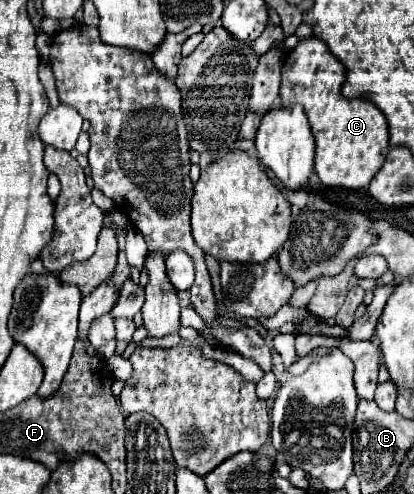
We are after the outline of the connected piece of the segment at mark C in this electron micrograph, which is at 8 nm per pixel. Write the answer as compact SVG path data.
M316 37L302 39L286 57L282 67L282 85L280 85L280 99L282 107L292 107L294 103L300 103L304 107L304 113L310 121L314 139L316 139L316 159L314 169L322 185L326 187L346 187L346 189L362 189L368 187L370 179L376 175L376 171L382 167L390 143L388 143L388 123L382 115L382 111L374 103L366 103L362 99L344 99L340 89L346 77L344 65L330 53L324 41L318 41Z

